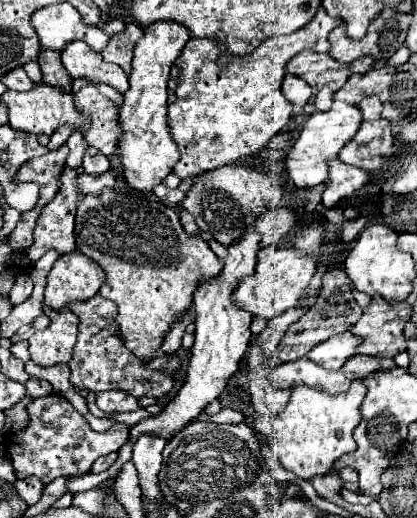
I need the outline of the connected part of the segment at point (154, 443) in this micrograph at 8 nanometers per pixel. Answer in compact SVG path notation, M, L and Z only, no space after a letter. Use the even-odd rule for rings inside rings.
M142 434L134 444L132 462L138 470L142 500L144 498L152 498L156 502L160 500L160 490L156 490L156 474L160 472L164 444L166 440L156 434Z

